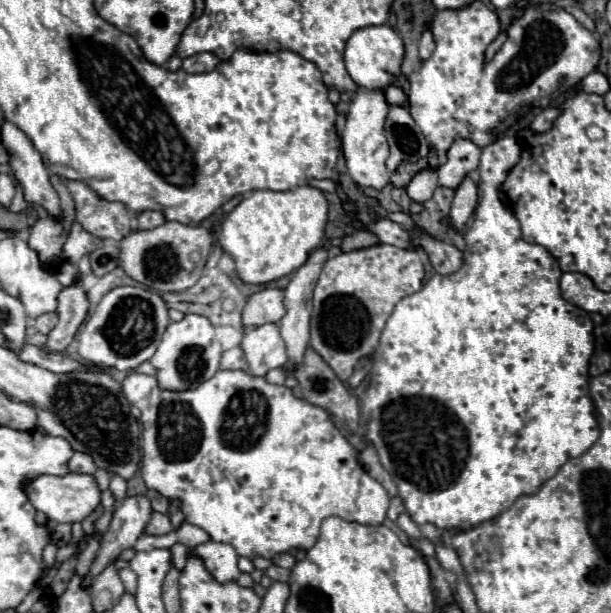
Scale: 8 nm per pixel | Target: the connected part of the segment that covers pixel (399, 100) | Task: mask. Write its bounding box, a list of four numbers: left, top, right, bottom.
[384,85,406,105]

